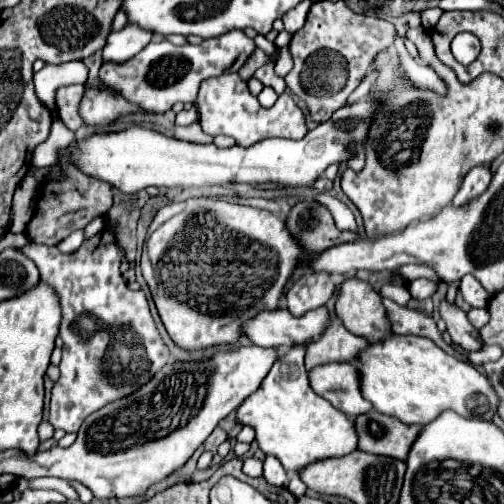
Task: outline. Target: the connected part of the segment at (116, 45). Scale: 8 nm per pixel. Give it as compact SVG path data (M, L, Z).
M127 24L121 32L113 32L107 38L107 44L103 48L103 62L113 62L113 64L123 64L131 60L137 52L141 52L149 42L153 34L135 26Z

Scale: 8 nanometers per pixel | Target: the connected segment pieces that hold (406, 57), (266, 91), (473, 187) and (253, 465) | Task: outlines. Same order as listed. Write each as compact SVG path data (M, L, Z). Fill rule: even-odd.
M401 44L397 46L397 54L399 54L399 66L401 66L401 72L405 76L405 80L417 88L423 88L423 90L431 90L431 92L437 92L439 96L445 96L447 92L447 86L443 84L443 80L439 78L439 74L431 68L431 66L425 66L425 64L419 64L409 52L407 48Z
M265 86L265 88L259 92L257 100L259 100L259 104L261 104L261 106L269 108L269 106L273 106L273 104L277 102L277 94L275 94L275 90L273 90L271 86Z
M477 166L477 168L473 168L473 170L465 176L465 180L463 180L463 184L461 184L461 190L455 194L453 206L459 208L459 206L465 206L467 202L475 200L477 196L481 196L481 194L485 192L485 188L489 186L489 182L491 182L489 166Z
M245 458L243 472L247 472L247 476L261 476L263 474L263 462L259 458Z

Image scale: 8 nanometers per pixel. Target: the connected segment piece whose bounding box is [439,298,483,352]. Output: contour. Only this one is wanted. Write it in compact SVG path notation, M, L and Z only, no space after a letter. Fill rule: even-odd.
M447 298L441 300L441 304L439 304L439 314L441 314L441 318L445 320L447 332L451 334L453 342L461 344L461 346L463 346L465 350L469 350L469 352L479 350L479 348L483 346L481 340L479 340L479 332L469 324L467 314L465 314L455 302L447 302Z

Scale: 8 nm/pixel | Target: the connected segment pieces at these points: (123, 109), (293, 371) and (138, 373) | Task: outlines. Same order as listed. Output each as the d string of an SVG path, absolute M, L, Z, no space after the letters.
M89 88L89 90L85 90L79 112L87 124L109 124L117 116L137 112L137 110L141 110L141 108L127 102L125 98L121 98L113 90Z
M299 346L277 358L261 386L237 408L237 420L255 428L259 448L281 460L291 478L287 489L295 496L303 496L307 490L303 480L299 480L299 468L307 468L307 464L313 464L315 460L347 456L347 452L357 450L355 420L313 392L309 374L303 366L303 354L305 346Z
M101 230L73 254L61 254L57 246L45 244L27 244L21 252L37 264L41 278L55 288L61 302L63 358L61 376L51 392L49 422L53 428L77 432L91 412L147 384L167 364L169 350L159 338L145 294L129 290L119 272L121 254L115 232Z

